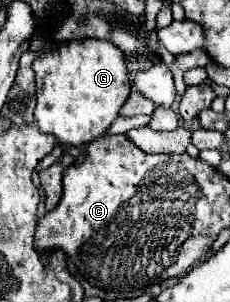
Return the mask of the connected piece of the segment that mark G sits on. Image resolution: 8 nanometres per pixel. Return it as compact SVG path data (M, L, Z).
M105 40L65 42L59 50L37 58L33 70L37 80L35 122L41 132L53 134L67 146L85 146L103 136L131 92L125 56L117 46Z

